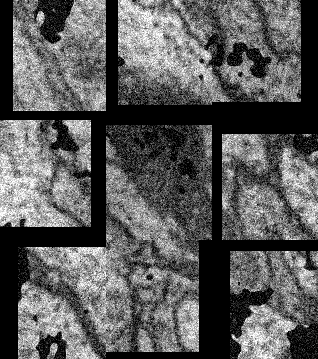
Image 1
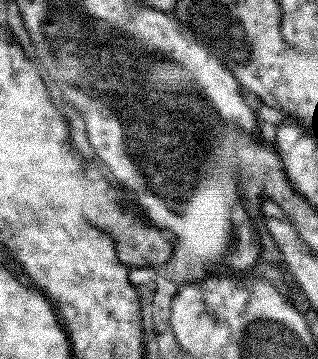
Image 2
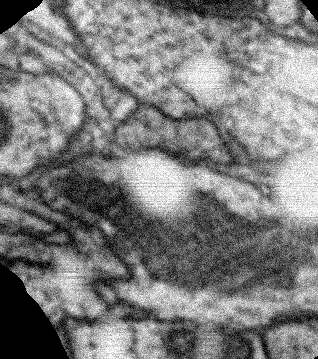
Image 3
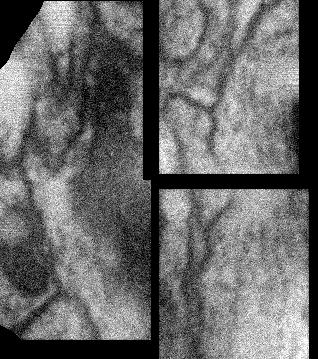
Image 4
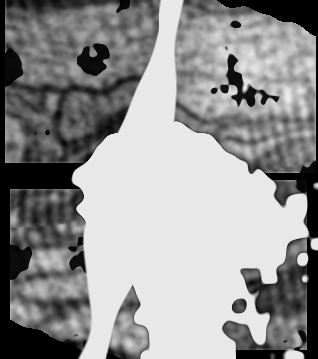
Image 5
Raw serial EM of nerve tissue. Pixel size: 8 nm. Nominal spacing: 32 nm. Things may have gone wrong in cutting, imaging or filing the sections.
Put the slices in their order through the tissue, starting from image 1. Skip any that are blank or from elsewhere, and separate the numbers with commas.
1, 4, 3, 2, 5

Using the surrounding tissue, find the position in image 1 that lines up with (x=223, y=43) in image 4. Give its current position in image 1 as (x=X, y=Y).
(x=154, y=330)

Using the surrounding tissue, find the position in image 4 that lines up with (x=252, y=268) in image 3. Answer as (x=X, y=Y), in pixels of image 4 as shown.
(x=114, y=264)

